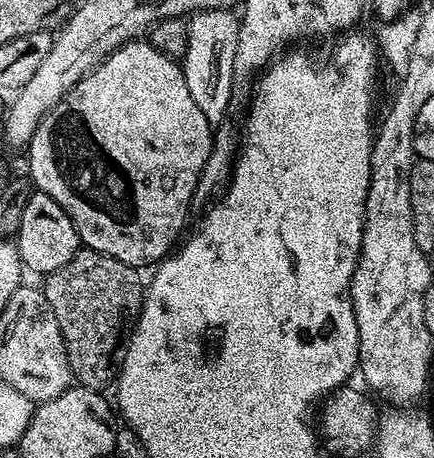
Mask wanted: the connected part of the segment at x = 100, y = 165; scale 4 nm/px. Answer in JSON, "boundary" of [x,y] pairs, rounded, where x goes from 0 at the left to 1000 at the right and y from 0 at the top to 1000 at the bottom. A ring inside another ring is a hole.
{"boundary":[[[316,85],[293,90],[281,103],[263,109],[242,133],[230,135],[212,157],[200,159],[159,203],[106,249],[97,269],[78,286],[74,308],[65,314],[65,369],[74,376],[69,395],[90,419],[115,426],[152,469],[171,487],[187,528],[200,541],[226,548],[235,557],[253,557],[293,579],[316,583],[357,581],[396,550],[401,537],[417,524],[426,507],[424,489],[433,483],[433,456],[442,448],[442,428],[456,408],[456,391],[465,382],[465,365],[475,365],[475,347],[488,328],[491,275],[482,273],[475,251],[456,236],[456,225],[438,207],[438,190],[429,190],[424,153],[399,127],[364,111],[339,87]]]}

